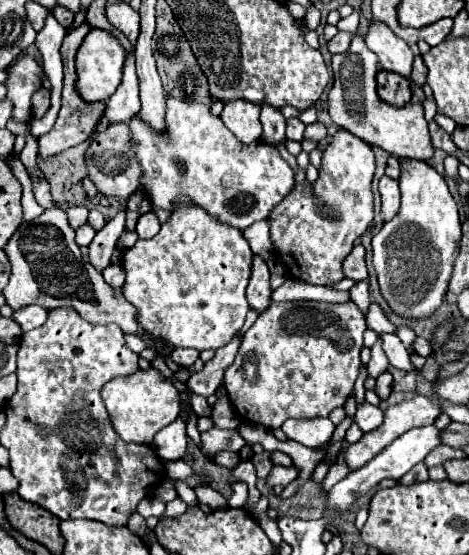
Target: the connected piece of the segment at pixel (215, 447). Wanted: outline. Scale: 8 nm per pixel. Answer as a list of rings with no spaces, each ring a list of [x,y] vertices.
[[[217,426],[203,432],[201,442],[203,442],[203,450],[209,456],[215,456],[215,452],[219,452],[219,450],[239,452],[245,446],[245,440],[241,438],[241,434],[237,430],[221,430]]]

